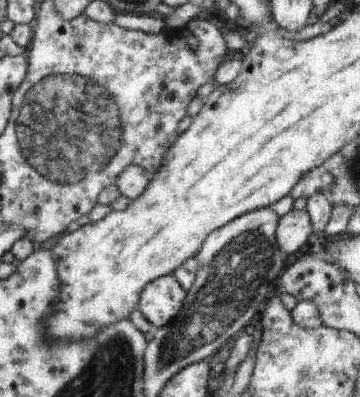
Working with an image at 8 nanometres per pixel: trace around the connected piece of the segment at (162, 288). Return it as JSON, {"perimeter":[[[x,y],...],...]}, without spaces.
{"perimeter":[[[174,274],[160,276],[141,291],[138,309],[156,329],[161,328],[178,315],[186,294]]]}

